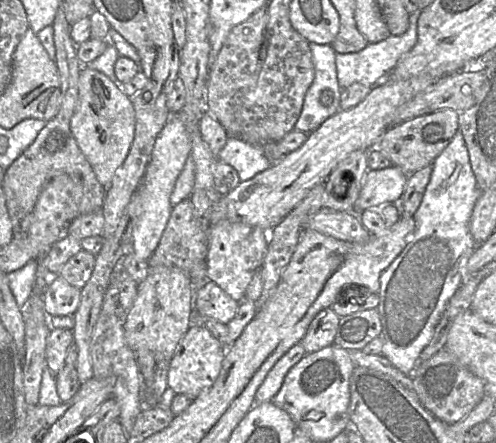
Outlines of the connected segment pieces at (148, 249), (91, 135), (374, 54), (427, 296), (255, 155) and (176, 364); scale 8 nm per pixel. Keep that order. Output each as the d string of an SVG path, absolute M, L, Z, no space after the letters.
M177 113L172 114L155 140L143 179L126 207L133 220L132 250L140 260L147 261L159 243L173 208L170 195L190 152L185 126Z
M83 66L78 87L78 103L70 121L70 129L98 181L107 189L133 142L135 110L131 98L123 89L100 71Z
M416 10L409 16L409 27L402 35L389 35L385 40L370 44L356 53L335 53L337 79L341 89L358 82L373 87L385 79L394 69L402 56L408 53L417 42L417 21L421 10Z
M457 130L450 143L432 163L429 182L423 193L419 208L414 214L415 229L401 253L380 276L378 291L379 313L383 341L382 354L402 373L411 376L419 362L423 349L433 337L435 327L449 299L457 291L464 277L465 265L477 243L472 237L469 224L480 191L474 176L468 150L460 131Z
M229 136L217 159L232 166L239 180L245 182L271 165L262 146L250 144L238 137Z
M193 322L180 340L169 363L167 384L176 394L198 397L217 379L226 349L201 323Z

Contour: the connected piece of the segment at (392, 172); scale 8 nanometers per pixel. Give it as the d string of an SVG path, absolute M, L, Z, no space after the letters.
M391 165L381 170L368 170L359 197L355 202L355 212L383 204L397 204L401 198L408 174Z

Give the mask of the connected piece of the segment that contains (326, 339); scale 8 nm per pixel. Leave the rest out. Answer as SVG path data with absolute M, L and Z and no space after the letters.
M331 307L321 310L314 317L300 341L307 354L334 344L340 318Z

